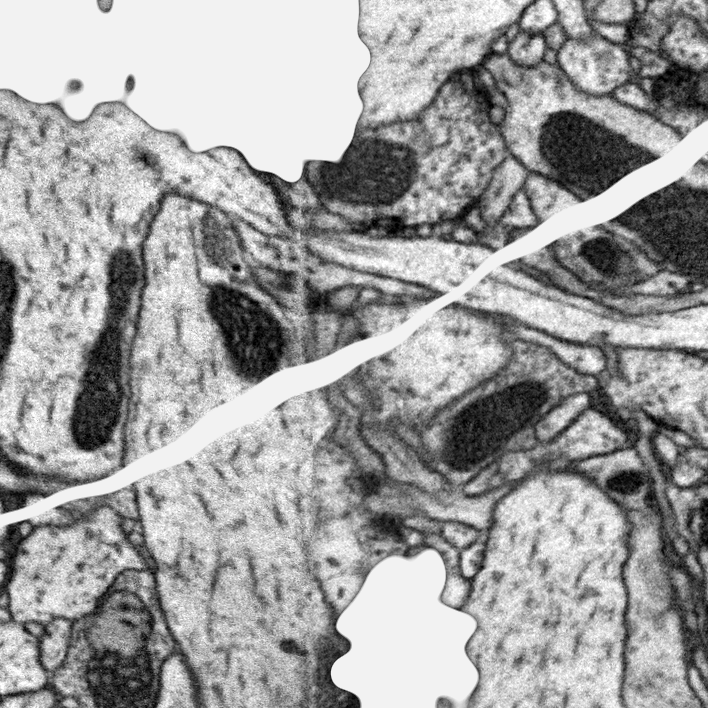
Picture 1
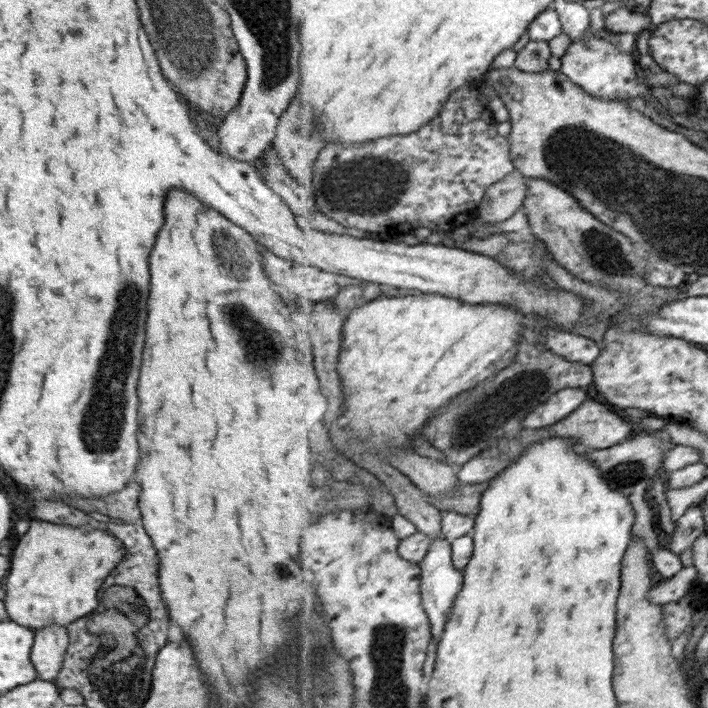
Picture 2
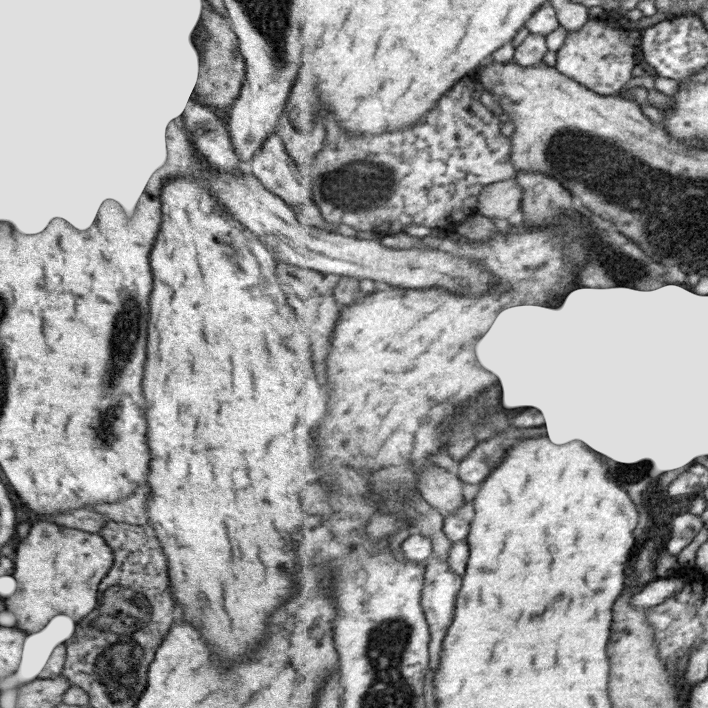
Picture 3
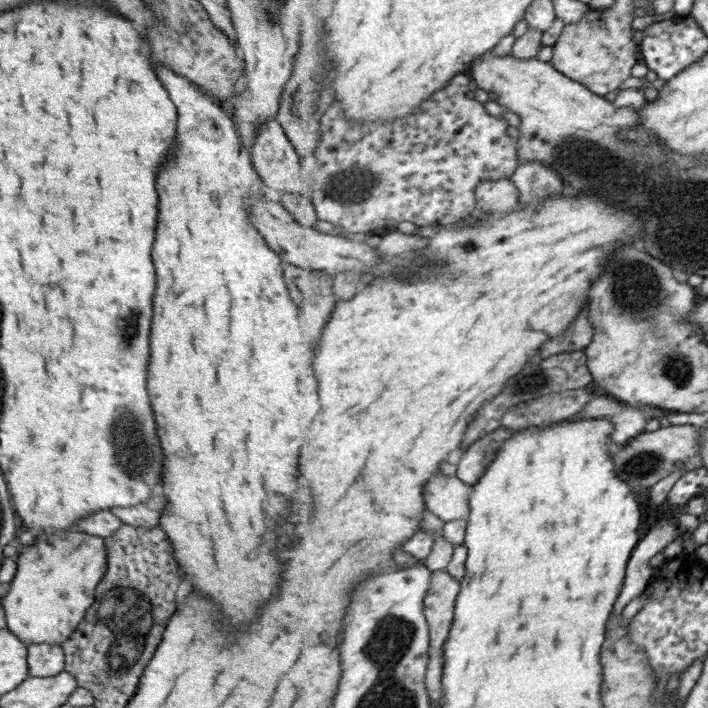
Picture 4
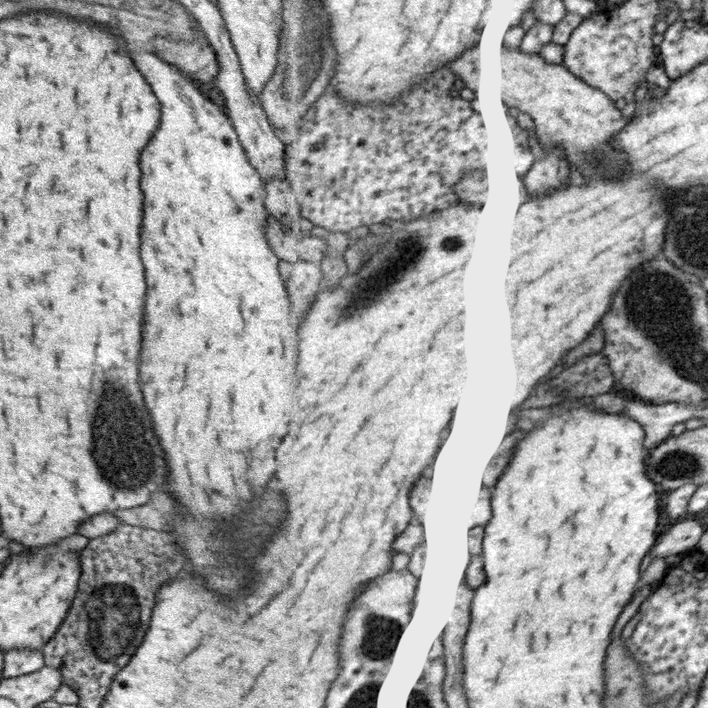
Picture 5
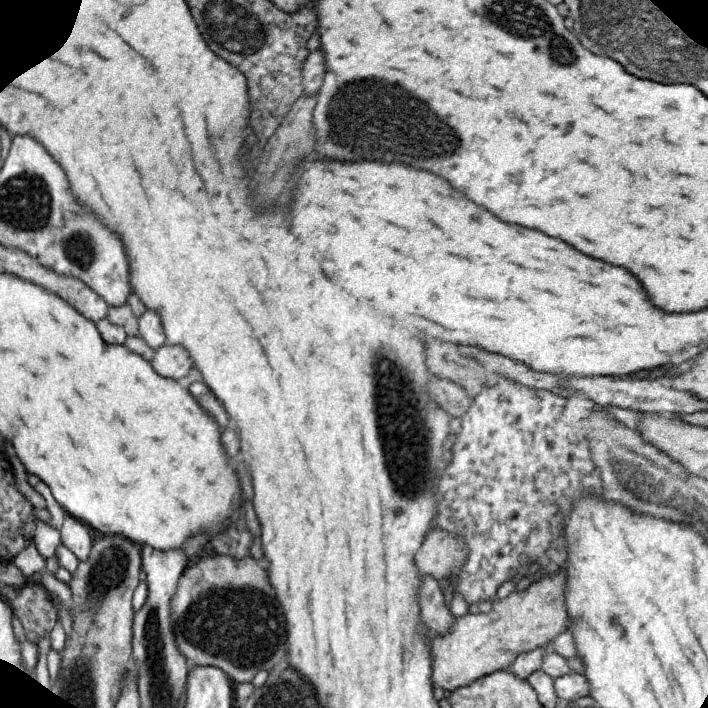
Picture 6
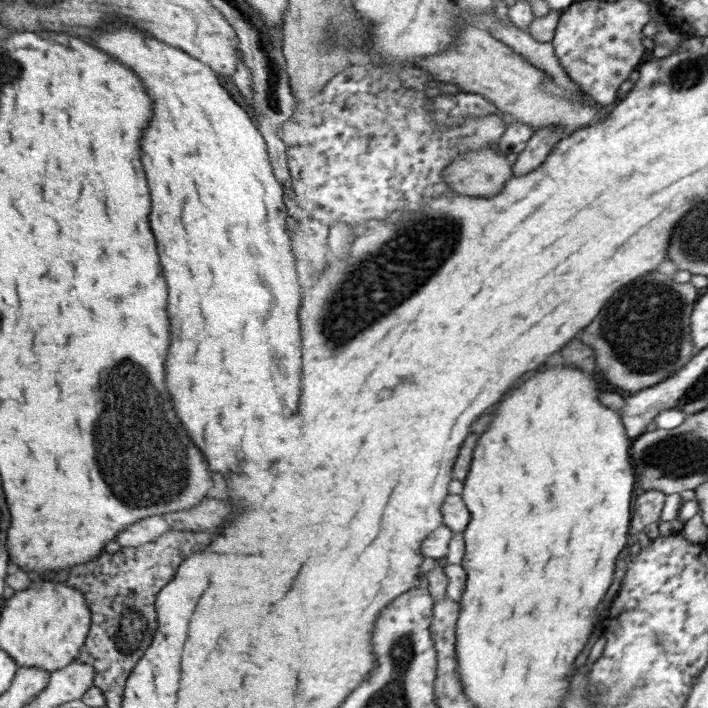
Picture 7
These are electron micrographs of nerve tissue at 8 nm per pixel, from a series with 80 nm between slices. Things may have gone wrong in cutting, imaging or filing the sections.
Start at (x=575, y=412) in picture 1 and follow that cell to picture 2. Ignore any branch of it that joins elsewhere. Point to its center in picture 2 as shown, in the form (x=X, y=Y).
(x=563, y=404)

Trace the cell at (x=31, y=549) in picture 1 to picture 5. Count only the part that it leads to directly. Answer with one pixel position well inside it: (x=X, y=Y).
(x=26, y=605)

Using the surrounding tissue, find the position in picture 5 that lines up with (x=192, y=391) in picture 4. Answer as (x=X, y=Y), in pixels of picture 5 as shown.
(x=180, y=389)

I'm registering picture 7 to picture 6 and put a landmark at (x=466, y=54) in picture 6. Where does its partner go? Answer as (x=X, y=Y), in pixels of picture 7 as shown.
(x=38, y=406)

